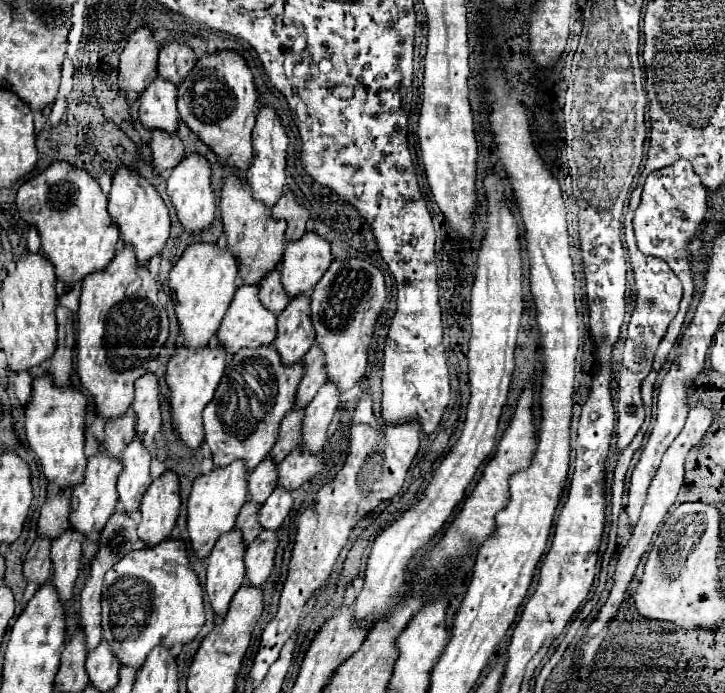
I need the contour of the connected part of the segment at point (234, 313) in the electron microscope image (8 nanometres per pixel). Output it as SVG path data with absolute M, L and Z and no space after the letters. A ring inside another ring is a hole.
M241 284L235 292L235 298L233 298L221 326L219 326L219 332L217 332L219 344L223 344L227 348L227 354L235 354L243 346L257 348L261 344L271 344L275 340L275 334L277 334L277 316L261 304L259 286Z

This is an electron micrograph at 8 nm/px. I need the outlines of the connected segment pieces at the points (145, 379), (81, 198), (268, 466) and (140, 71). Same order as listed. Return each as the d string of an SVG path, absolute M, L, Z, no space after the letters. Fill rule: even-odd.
M147 372L135 380L135 400L131 408L137 414L137 436L153 450L155 436L161 430L161 402L159 402L159 380Z
M51 162L35 178L17 190L17 208L27 224L35 224L41 236L41 250L53 262L63 284L75 284L87 274L105 268L117 252L119 232L107 212L107 196L99 182L69 162Z
M269 456L251 472L249 476L249 498L263 504L269 494L277 488L277 464L269 460Z
M147 26L137 28L121 52L119 60L119 88L143 92L157 76L157 54L159 42Z

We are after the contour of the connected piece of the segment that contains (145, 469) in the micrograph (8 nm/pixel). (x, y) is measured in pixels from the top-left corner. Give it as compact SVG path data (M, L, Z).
M137 438L121 454L121 462L125 464L125 468L117 480L117 492L119 492L121 508L127 514L133 514L135 510L139 510L141 498L151 484L151 476L149 476L151 460L153 458L149 450Z

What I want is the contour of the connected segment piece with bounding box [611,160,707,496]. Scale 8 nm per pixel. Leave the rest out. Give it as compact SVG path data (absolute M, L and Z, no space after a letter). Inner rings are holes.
M679 160L671 166L665 166L661 170L655 170L653 174L647 176L645 180L645 186L643 186L643 194L641 194L641 204L639 208L635 210L635 216L633 216L633 228L635 228L635 238L637 238L637 246L643 254L649 254L649 256L657 256L657 258L663 258L671 268L673 272L677 274L677 278L681 280L683 284L683 300L681 300L681 306L679 306L679 312L677 316L671 320L657 352L655 352L655 362L653 362L653 370L651 374L647 376L647 380L641 384L641 396L643 396L643 404L645 404L645 412L647 412L647 418L645 418L645 424L643 428L639 430L639 434L635 436L633 444L625 450L625 454L621 454L617 466L615 466L615 478L613 478L613 494L621 494L623 492L623 480L625 480L625 472L629 468L627 462L631 462L631 456L633 452L641 446L641 440L645 436L645 430L649 428L649 420L651 420L651 400L653 400L653 390L655 390L655 380L657 380L657 374L659 370L663 368L665 360L667 360L667 354L669 350L673 348L679 332L681 332L681 326L683 326L683 320L685 320L685 314L687 314L687 308L691 304L691 298L693 298L693 290L695 290L695 282L693 282L693 272L691 272L691 260L689 260L689 242L691 238L695 236L695 232L699 230L699 226L703 224L705 220L705 212L707 212L707 190L705 186L701 184L699 176L693 172L691 168L691 162L687 160Z

